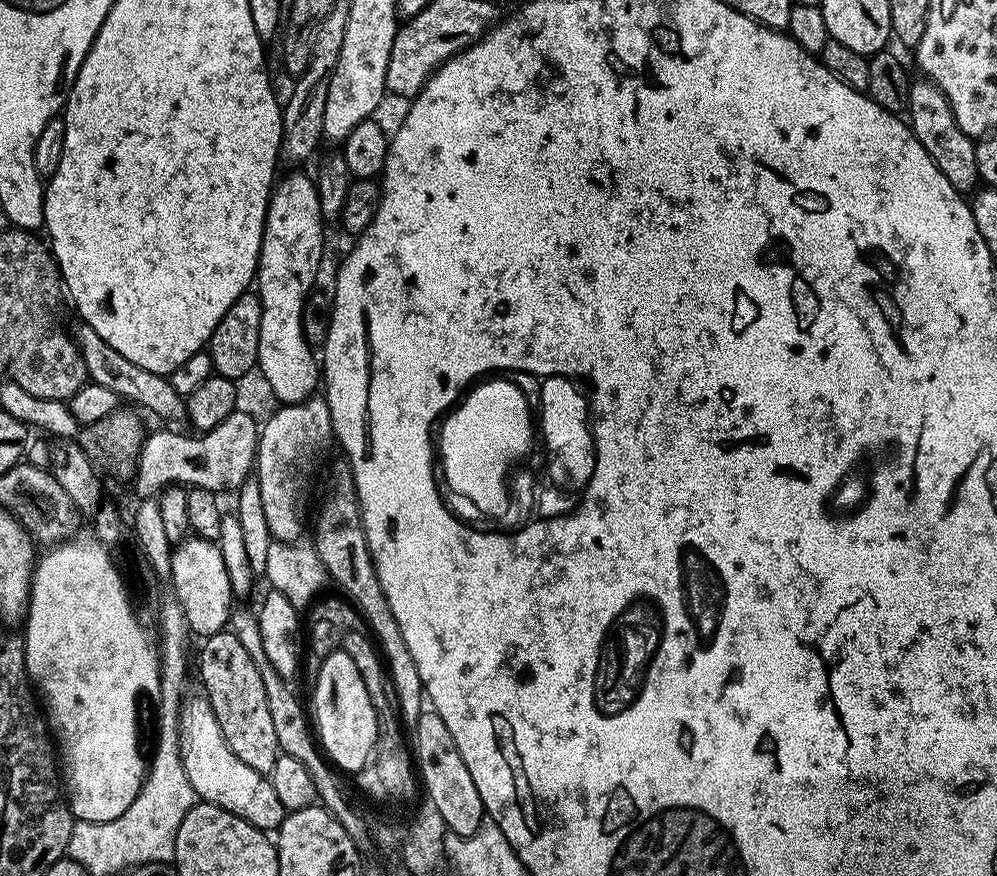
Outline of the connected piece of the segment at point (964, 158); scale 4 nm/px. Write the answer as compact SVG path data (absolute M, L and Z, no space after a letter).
M927 78L919 79L912 80L906 113L912 133L918 142L922 142L922 146L926 146L926 154L930 154L930 158L934 158L934 166L946 174L950 186L954 186L954 190L961 194L971 193L981 183L978 161L974 159L976 140L967 136L962 126L958 126L958 118L954 118L954 110L943 90Z

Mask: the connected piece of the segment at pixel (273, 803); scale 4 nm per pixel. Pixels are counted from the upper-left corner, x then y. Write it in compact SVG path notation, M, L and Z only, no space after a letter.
M207 695L192 696L183 701L180 709L180 753L186 778L194 786L197 797L205 804L213 804L246 822L255 828L265 830L279 829L286 815L282 802L278 802L271 779L258 770L250 770L226 742L222 730L216 721L214 710Z

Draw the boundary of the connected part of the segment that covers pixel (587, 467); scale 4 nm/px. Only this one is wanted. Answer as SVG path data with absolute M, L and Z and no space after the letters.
M546 376L543 379L544 400L538 406L538 432L544 435L544 444L548 447L548 476L552 479L549 481L561 490L582 490L590 482L597 462L588 414L588 396L575 379L567 376Z

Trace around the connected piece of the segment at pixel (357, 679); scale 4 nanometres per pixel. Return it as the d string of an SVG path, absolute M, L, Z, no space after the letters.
M337 650L324 659L320 669L314 673L314 680L316 685L312 688L310 716L315 731L320 731L319 747L337 769L340 767L349 774L361 772L376 750L378 718L374 714L370 694L366 694L366 682L362 682L362 674L358 674L358 666L354 666L350 654Z

